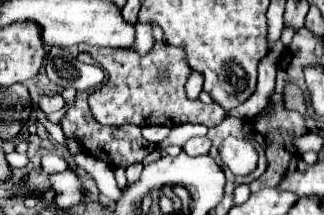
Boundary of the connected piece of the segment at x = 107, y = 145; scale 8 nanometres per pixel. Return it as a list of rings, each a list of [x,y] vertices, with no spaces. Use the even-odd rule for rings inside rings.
[[[79,92],[75,104],[67,110],[67,114],[65,114],[63,120],[61,120],[61,126],[63,126],[65,136],[77,138],[87,154],[99,156],[99,152],[103,150],[105,154],[109,154],[109,166],[113,166],[113,168],[125,166],[125,168],[127,168],[129,164],[141,162],[149,152],[155,150],[155,144],[147,142],[147,140],[141,136],[141,128],[139,128],[139,126],[133,126],[133,124],[125,124],[125,126],[101,126],[101,124],[93,118],[93,114],[91,114],[91,110],[89,110],[87,96],[89,96],[89,92]]]

